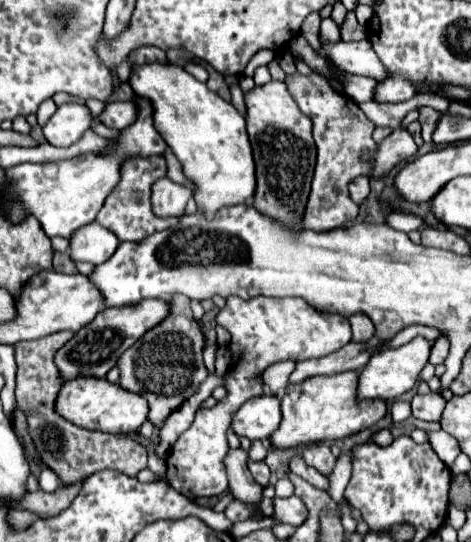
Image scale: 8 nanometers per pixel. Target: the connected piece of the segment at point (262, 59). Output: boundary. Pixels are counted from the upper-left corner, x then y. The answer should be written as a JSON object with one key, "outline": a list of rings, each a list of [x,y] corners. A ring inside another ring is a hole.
{"outline":[[[260,50],[256,53],[244,69],[245,76],[253,77],[253,72],[260,66],[265,66],[275,58],[275,52],[271,50]]]}

